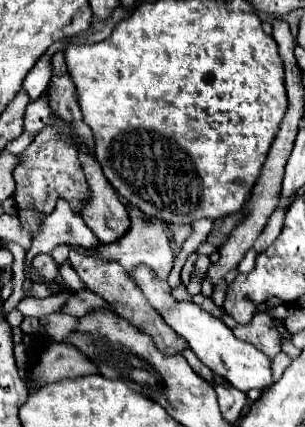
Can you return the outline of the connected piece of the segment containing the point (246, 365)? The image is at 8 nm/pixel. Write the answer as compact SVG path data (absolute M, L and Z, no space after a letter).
M177 301L173 309L163 309L163 313L159 315L179 337L183 337L189 343L191 351L203 365L207 365L215 375L223 377L235 389L247 393L249 389L265 389L271 385L271 359L253 345L237 339L233 331L211 313L187 301Z

